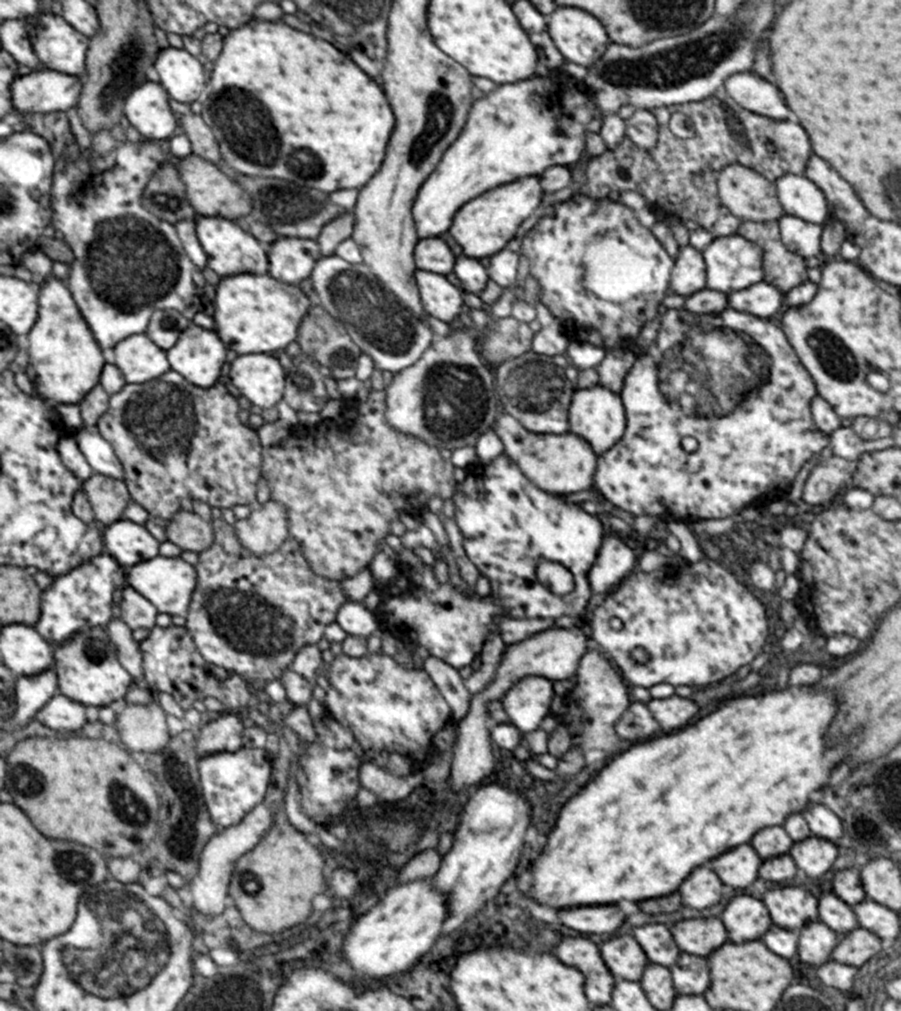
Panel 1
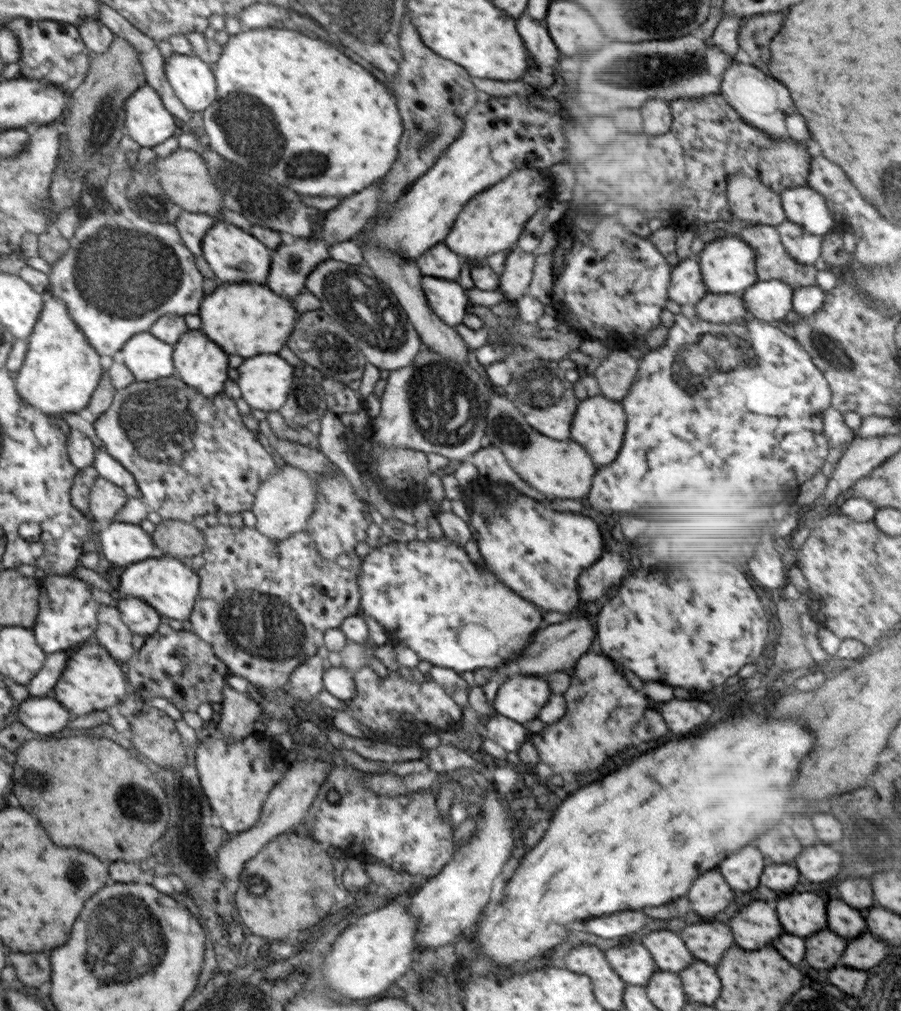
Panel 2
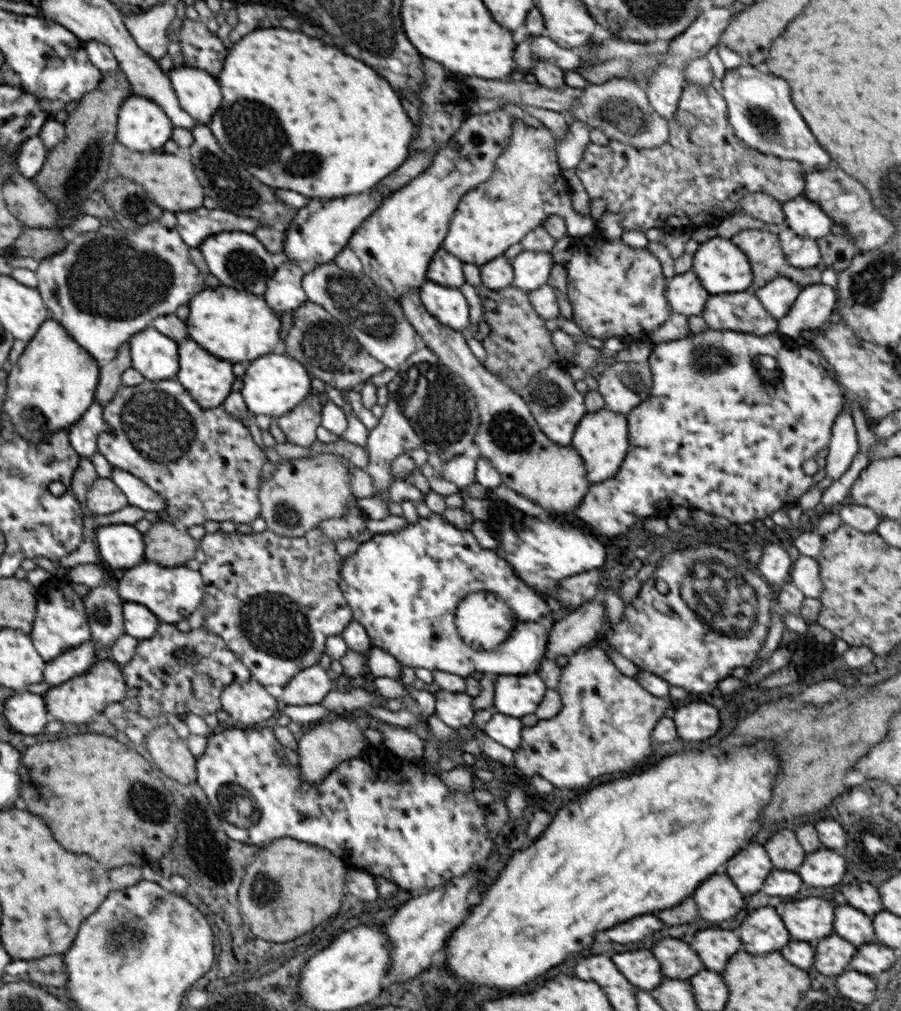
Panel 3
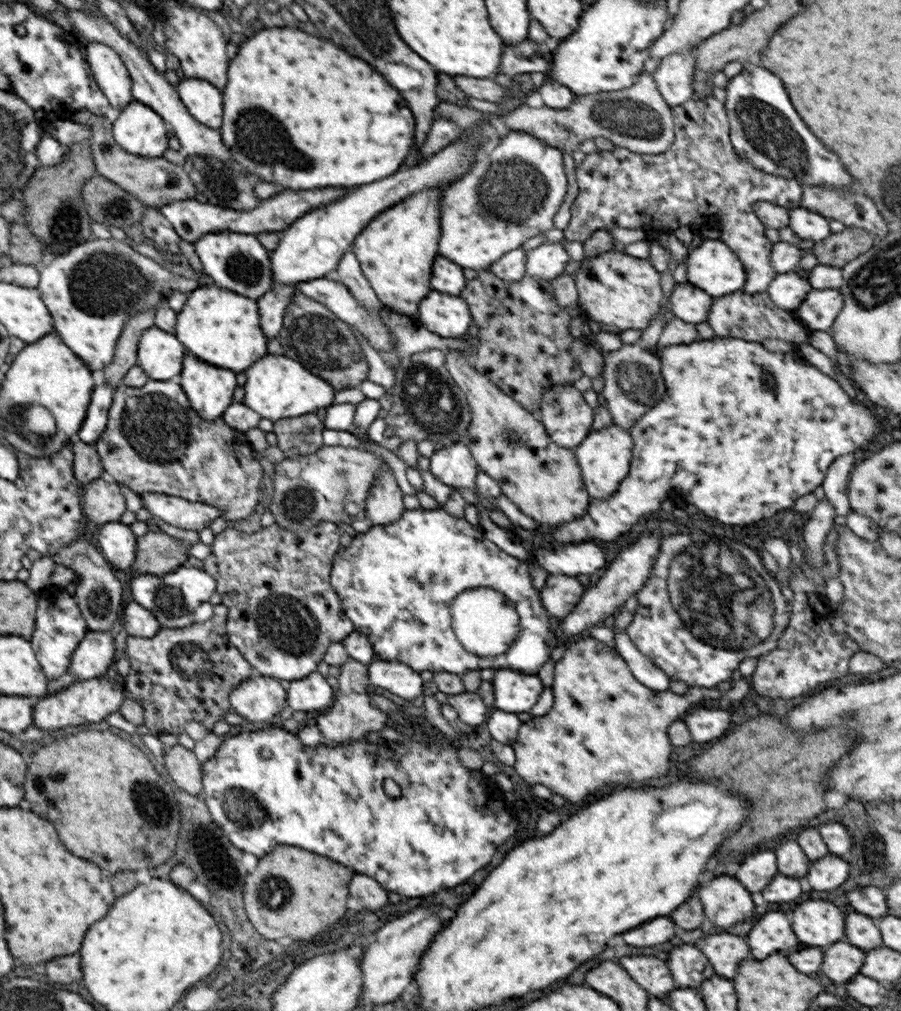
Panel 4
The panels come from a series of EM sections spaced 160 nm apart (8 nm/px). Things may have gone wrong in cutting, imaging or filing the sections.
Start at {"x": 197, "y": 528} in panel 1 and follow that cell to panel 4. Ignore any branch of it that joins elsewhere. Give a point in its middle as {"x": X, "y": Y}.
{"x": 157, "y": 554}

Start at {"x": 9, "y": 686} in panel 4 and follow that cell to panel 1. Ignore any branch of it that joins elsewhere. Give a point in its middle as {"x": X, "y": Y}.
{"x": 25, "y": 651}

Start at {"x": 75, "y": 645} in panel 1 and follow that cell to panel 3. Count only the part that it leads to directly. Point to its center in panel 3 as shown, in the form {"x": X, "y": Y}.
{"x": 80, "y": 699}

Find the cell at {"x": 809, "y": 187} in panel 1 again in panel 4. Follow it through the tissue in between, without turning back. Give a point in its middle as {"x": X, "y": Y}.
{"x": 809, "y": 225}

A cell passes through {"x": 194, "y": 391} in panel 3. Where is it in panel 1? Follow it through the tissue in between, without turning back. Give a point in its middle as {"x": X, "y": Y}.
{"x": 199, "y": 356}

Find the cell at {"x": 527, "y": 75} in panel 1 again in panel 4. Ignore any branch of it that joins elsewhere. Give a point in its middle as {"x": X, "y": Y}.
{"x": 441, "y": 16}

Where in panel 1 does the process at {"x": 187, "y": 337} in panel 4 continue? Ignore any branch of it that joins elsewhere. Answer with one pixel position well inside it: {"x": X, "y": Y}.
{"x": 252, "y": 314}

